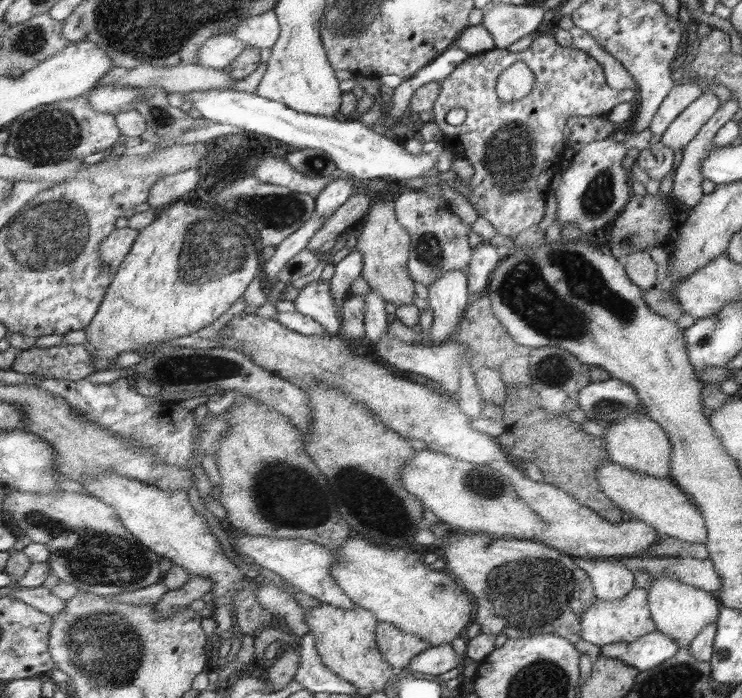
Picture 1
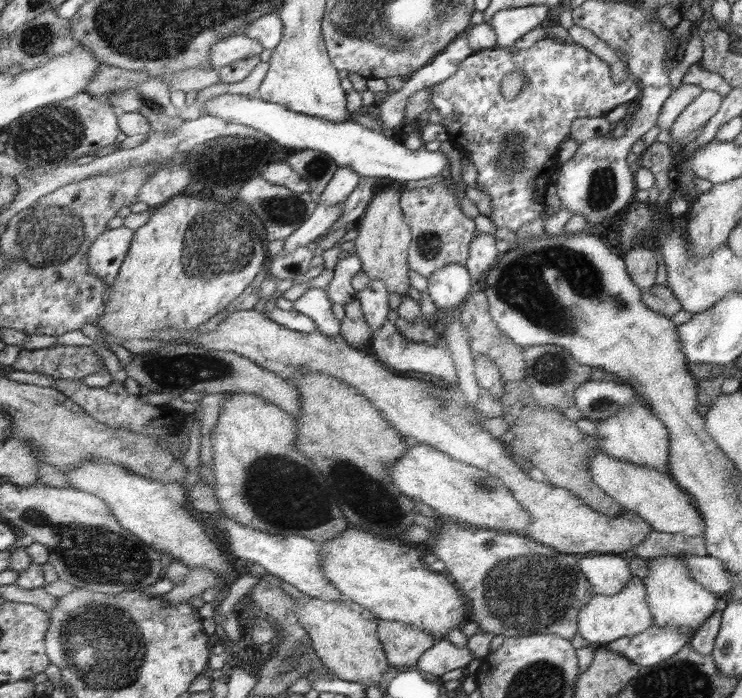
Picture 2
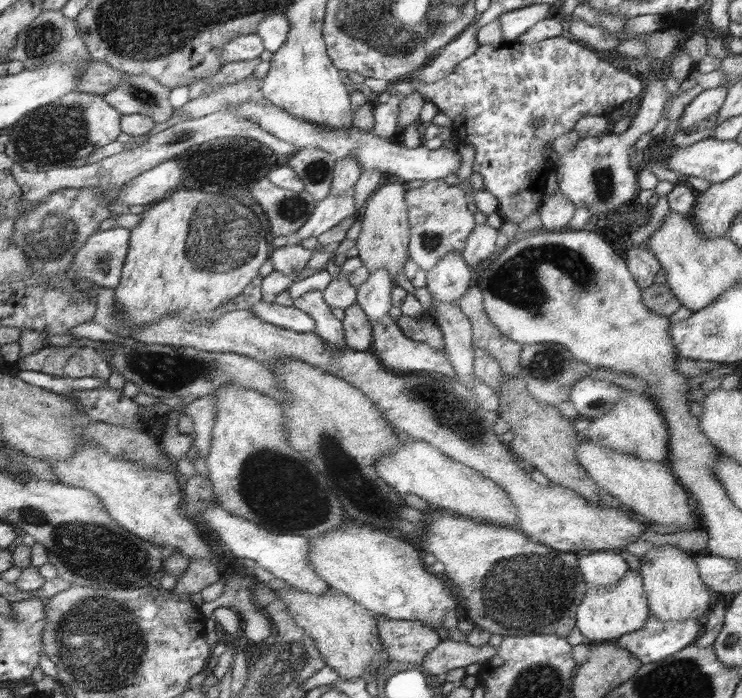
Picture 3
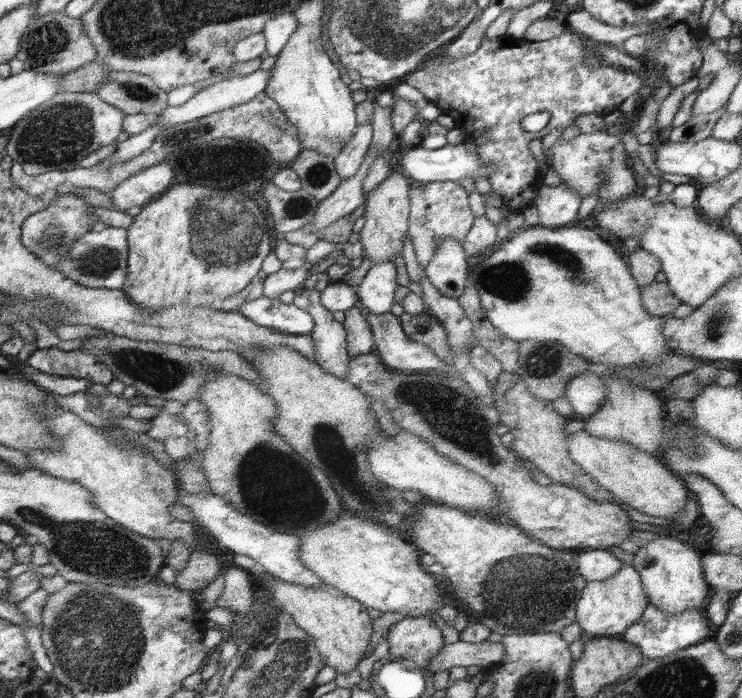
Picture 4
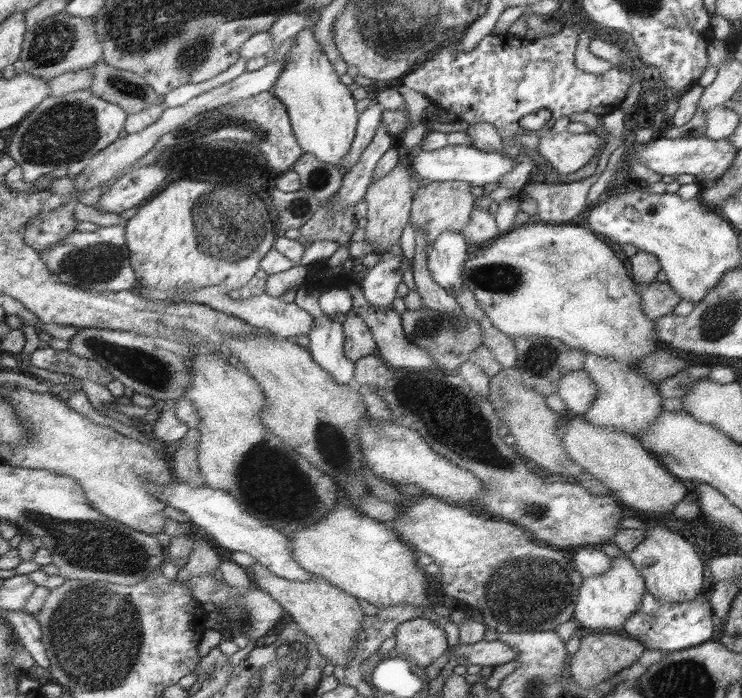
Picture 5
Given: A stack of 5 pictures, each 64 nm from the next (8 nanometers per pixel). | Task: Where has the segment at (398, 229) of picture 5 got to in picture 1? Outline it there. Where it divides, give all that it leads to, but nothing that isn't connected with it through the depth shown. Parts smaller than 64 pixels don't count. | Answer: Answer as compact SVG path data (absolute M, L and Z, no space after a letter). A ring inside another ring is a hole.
M374 200L366 220L362 221L362 232L358 236L355 248L360 249L363 260L361 277L368 281L368 285L375 290L385 302L394 306L410 304L414 300L414 284L406 270L408 254L412 253L410 235L406 227L400 226L396 218L396 204L392 200Z

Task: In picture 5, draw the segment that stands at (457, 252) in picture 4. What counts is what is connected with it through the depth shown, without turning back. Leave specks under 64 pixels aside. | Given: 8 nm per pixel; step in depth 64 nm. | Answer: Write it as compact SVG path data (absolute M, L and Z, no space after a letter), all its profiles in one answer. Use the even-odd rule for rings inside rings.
M447 230L437 238L427 254L432 279L452 295L464 287L463 269L470 251L463 232Z

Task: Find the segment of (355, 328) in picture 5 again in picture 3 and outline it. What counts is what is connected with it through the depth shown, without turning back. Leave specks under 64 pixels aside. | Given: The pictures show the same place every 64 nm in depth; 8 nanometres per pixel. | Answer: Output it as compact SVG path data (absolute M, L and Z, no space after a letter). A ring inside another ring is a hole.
M356 302L345 308L344 312L339 315L341 316L343 335L347 346L357 351L372 350L371 322L362 307Z

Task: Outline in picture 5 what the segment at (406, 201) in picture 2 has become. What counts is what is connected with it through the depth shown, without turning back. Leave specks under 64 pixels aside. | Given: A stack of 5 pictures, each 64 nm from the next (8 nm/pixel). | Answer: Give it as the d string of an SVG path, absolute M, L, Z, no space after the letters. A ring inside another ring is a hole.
M435 181L416 192L416 208L412 208L411 223L415 232L425 230L425 239L430 250L441 234L447 230L464 232L469 222L472 221L474 196L470 194L470 186L468 182Z

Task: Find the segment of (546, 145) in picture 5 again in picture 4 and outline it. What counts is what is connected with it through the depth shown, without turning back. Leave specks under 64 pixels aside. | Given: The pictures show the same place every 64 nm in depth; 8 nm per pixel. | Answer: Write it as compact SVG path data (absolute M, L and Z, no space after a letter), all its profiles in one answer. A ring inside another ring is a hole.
M603 130L591 134L580 134L570 142L560 138L550 150L552 154L550 168L562 177L566 187L574 189L582 199L593 194L598 197L594 212L600 213L610 205L634 195L636 190L634 172L626 164L628 158L624 154L624 144L618 135L612 136ZM600 170L606 170L606 172L600 172Z

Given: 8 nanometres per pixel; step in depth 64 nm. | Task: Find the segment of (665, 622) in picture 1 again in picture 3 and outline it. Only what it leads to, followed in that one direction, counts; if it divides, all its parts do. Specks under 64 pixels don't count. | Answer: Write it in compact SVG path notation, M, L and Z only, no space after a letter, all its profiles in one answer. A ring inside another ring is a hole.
M655 546L653 550L640 556L643 575L643 586L647 591L647 603L650 604L650 614L662 622L686 621L686 619L703 620L718 600L720 594L710 592L703 579L700 578L694 556L678 550L677 546Z

